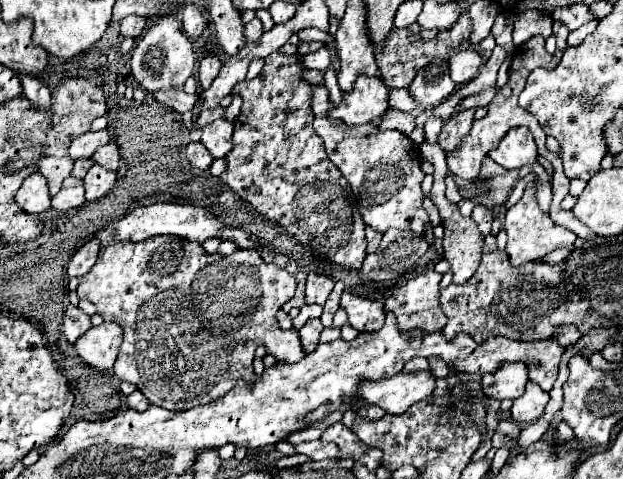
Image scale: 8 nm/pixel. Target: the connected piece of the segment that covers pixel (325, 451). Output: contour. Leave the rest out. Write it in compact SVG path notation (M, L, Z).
M320 439L316 441L306 441L294 447L296 453L302 453L306 457L310 457L312 461L322 461L322 459L336 459L338 455L338 447L336 443L324 443Z

